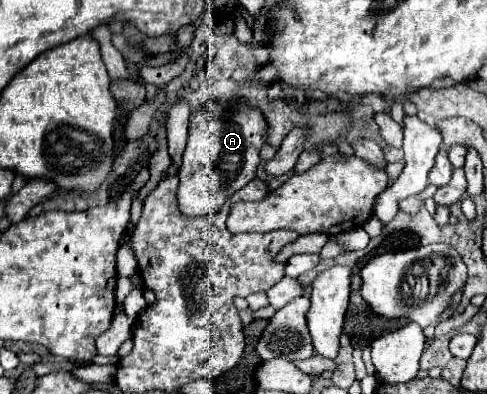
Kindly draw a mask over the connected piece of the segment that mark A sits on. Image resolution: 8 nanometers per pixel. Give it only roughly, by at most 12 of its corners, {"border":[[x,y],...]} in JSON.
{"border":[[258,108],[190,118],[178,210],[212,216],[256,176]]}

